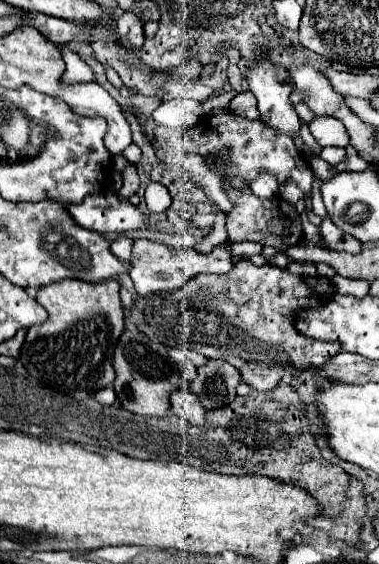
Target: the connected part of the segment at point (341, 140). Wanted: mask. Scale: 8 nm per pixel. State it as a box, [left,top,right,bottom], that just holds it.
[309,117,349,147]

